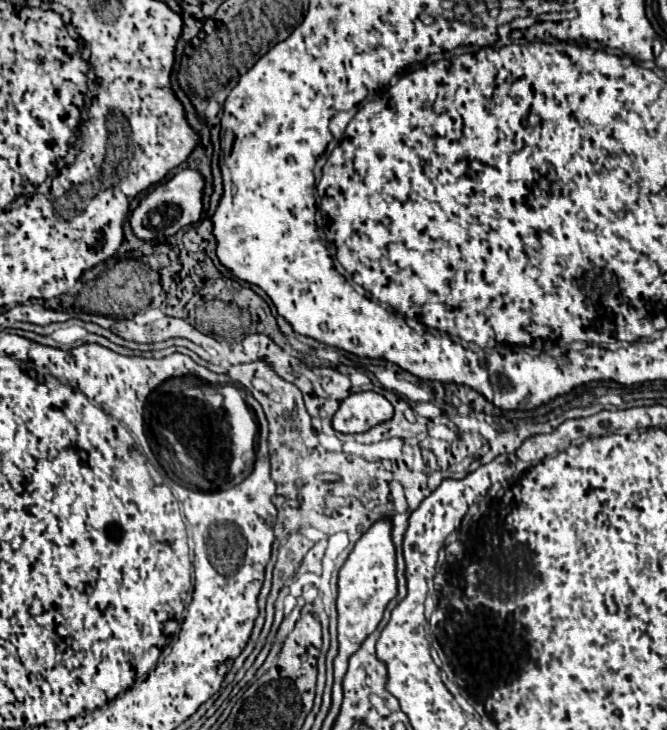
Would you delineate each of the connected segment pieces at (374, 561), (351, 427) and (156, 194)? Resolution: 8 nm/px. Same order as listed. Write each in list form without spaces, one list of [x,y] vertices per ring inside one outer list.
[[[378,520],[348,554],[338,572],[338,654],[334,658],[334,678],[342,680],[348,668],[348,658],[358,650],[364,638],[376,630],[386,604],[396,596],[396,554],[390,538],[390,520]]]
[[[376,392],[350,394],[332,418],[332,428],[342,434],[366,432],[376,424],[390,420],[394,414],[392,404]]]
[[[180,170],[166,182],[160,182],[154,190],[150,190],[140,204],[130,214],[130,228],[138,240],[164,240],[174,236],[180,228],[198,222],[202,212],[202,188],[204,178],[196,170]]]

